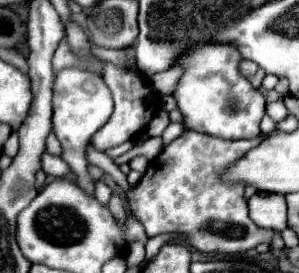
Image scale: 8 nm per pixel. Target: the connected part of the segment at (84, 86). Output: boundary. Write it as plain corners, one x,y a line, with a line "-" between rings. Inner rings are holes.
66,68
66,70
60,70
56,74
56,82
54,82
54,116
52,116
54,134
56,134
56,138
60,140
60,144
64,148
62,160
68,162
68,166
72,168
72,172
78,178
76,182
90,196
94,196
96,180
90,178
88,162
84,158
84,150
90,144
90,138
98,132
98,128
102,128
102,124
108,122
110,114
112,114
112,96
110,96
108,86
104,84
104,80
98,74
84,72
80,68

